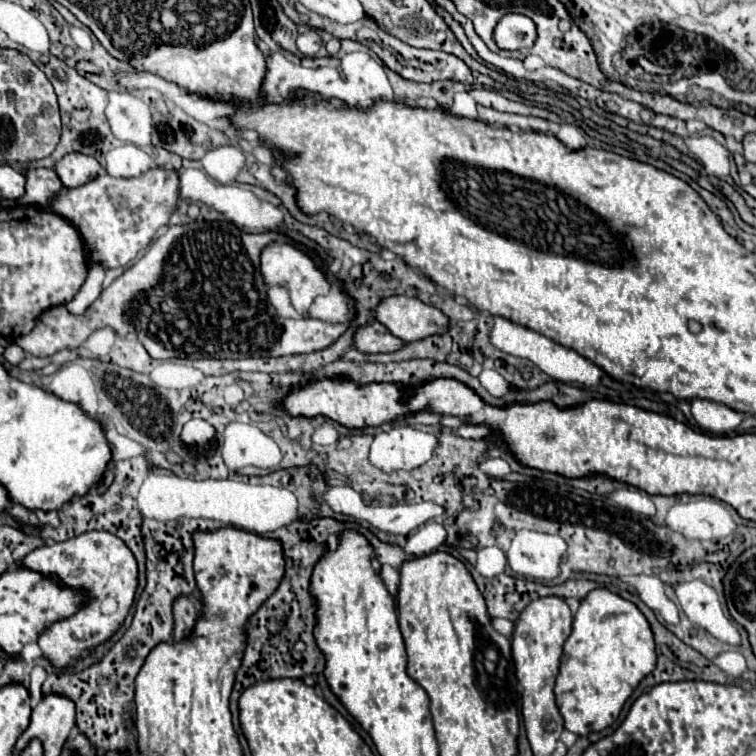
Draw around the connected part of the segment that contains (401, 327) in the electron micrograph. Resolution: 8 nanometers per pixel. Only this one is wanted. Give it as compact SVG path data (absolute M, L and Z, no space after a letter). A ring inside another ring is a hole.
M381 298L373 312L375 320L403 342L421 340L431 334L443 334L447 330L447 316L441 310L423 304L419 298Z

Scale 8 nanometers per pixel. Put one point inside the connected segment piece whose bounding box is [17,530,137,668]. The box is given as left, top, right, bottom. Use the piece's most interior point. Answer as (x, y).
(98, 563)

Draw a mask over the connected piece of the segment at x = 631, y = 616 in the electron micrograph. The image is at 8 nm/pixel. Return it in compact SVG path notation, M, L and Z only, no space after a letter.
M599 588L581 600L573 632L563 646L561 670L555 684L565 728L577 736L601 732L615 722L637 684L655 668L655 642L647 618L621 596Z

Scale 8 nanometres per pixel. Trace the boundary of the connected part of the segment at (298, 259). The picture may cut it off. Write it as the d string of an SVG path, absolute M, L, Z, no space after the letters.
M269 244L261 252L261 272L267 284L283 284L285 288L289 288L293 308L303 316L307 316L307 310L315 296L327 294L331 290L331 284L325 280L325 274L315 268L313 260L291 244Z

